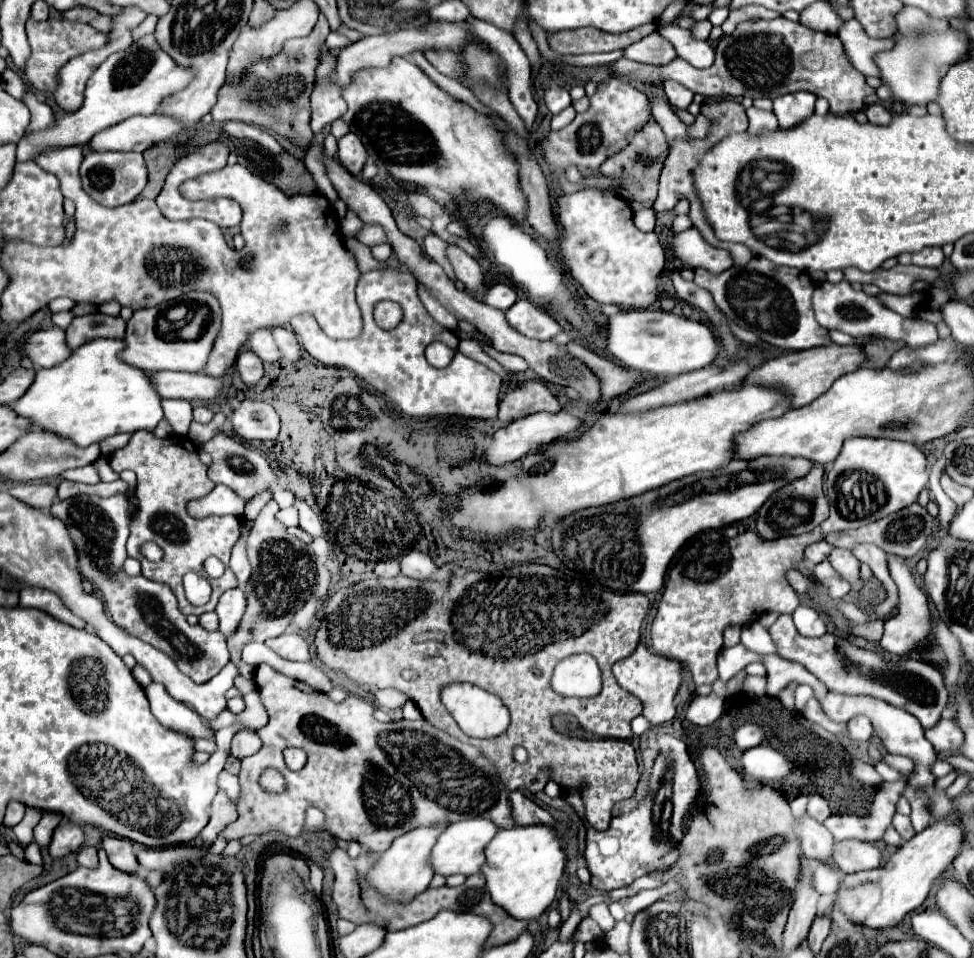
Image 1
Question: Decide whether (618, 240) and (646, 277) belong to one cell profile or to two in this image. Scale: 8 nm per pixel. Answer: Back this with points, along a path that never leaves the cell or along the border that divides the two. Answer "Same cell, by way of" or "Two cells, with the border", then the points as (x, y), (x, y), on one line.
Same cell, by way of (631, 259)

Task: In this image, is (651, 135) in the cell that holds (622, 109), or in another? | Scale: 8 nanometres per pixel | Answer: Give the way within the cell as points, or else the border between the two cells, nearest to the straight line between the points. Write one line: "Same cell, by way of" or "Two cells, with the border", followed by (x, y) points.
Two cells, with the border (597, 173), (599, 167), (609, 157), (626, 149), (629, 143), (636, 137), (636, 134), (641, 132), (645, 125), (654, 121)

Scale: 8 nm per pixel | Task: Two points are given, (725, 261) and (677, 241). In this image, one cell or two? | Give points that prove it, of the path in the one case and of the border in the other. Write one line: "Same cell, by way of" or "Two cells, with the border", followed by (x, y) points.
Same cell, by way of (706, 261)

